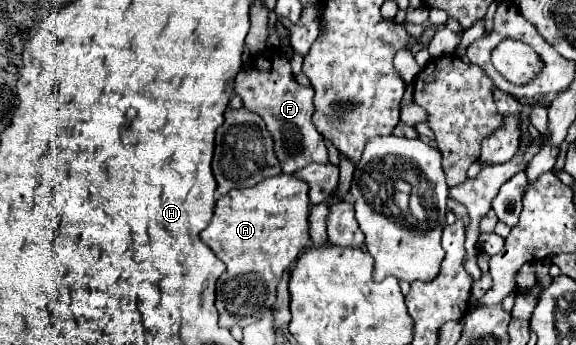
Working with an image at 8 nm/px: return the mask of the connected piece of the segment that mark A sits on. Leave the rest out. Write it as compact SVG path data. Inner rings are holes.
M279 174L275 180L263 180L255 188L243 188L229 192L217 200L215 214L209 226L201 232L201 240L207 242L213 252L225 262L227 270L217 280L217 298L215 308L219 312L219 324L223 328L249 326L263 318L263 314L275 302L275 288L283 278L283 272L295 262L299 252L311 242L309 238L309 196L307 184L295 176Z

